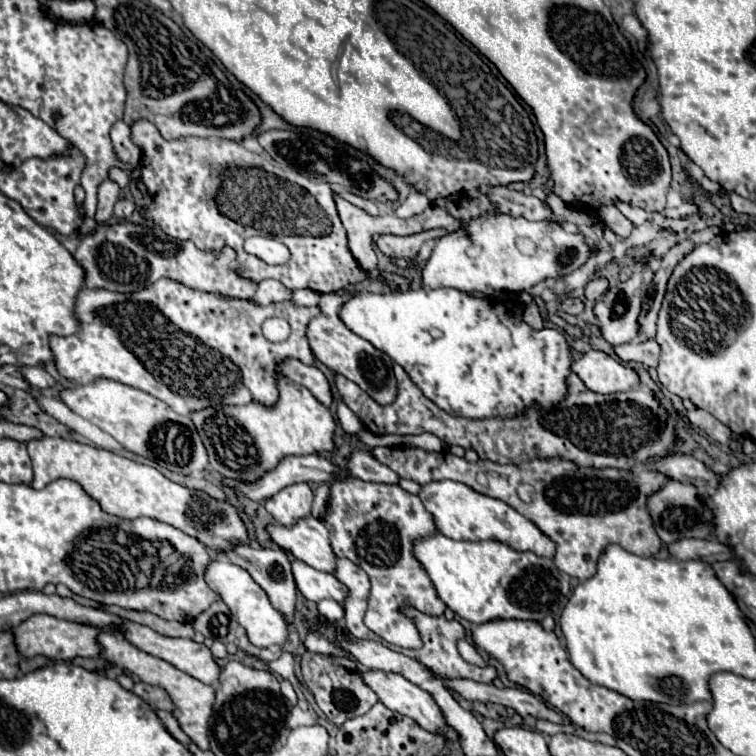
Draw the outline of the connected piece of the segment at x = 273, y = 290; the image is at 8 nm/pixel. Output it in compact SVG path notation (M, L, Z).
M264 279L264 281L260 281L258 291L252 299L254 299L254 303L266 305L266 303L272 303L272 301L286 301L290 297L292 297L292 291L288 287L284 287L280 281Z

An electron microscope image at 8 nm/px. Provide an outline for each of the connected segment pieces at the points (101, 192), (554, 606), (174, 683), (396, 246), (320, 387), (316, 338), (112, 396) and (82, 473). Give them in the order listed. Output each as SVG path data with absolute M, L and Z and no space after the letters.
M110 179L102 181L102 185L98 187L98 209L94 217L98 223L106 223L112 217L112 207L118 201L118 193L120 193L120 187L114 181Z
M436 533L416 541L414 553L426 567L438 597L458 617L476 625L494 619L542 621L546 615L558 619L568 603L570 577L562 573L552 559L518 553L500 541L454 541Z
M100 633L98 641L102 645L102 657L114 665L118 665L120 669L126 669L134 675L140 677L140 681L150 683L150 685L158 685L164 687L168 691L168 695L172 697L174 705L176 705L176 719L182 725L182 729L192 737L192 741L200 747L200 749L210 749L208 743L208 719L212 715L212 703L214 703L214 689L194 677L190 677L188 673L176 669L172 663L158 659L146 651L140 651L138 647L134 647L130 641L126 641L122 635L114 635L114 633Z
M432 229L432 231L424 231L420 235L410 235L404 237L390 237L390 235L382 235L376 241L376 247L388 255L388 257L396 257L396 259L404 259L404 257L416 257L420 247L424 245L424 241L430 239L440 239L444 235L448 235L454 229Z
M286 359L280 365L280 373L284 373L290 381L306 387L322 405L330 407L334 403L334 395L332 395L332 387L326 379L326 375L310 365L304 365L296 359Z
M348 291L342 293L326 293L320 295L320 315L314 317L308 325L308 341L310 347L314 351L314 357L318 361L322 361L328 369L344 375L346 379L354 381L362 391L366 391L376 403L380 405L390 405L396 399L398 387L396 387L396 379L394 379L394 371L392 371L392 359L378 351L374 345L370 345L366 339L358 337L356 333L352 333L342 319L338 317L342 303L348 299Z
M96 379L90 385L62 389L60 397L74 413L110 433L122 447L158 463L160 467L184 475L208 469L208 455L192 419L174 413L164 401L146 391L110 379Z
M42 437L26 443L28 455L34 467L34 489L42 489L48 483L64 477L78 481L90 497L94 497L100 507L122 519L150 517L162 523L168 523L186 535L198 539L202 545L214 551L232 551L236 545L248 545L248 529L230 501L212 499L204 491L194 491L166 479L158 469L150 465L136 463L132 459L120 457L112 451L92 447L62 437Z

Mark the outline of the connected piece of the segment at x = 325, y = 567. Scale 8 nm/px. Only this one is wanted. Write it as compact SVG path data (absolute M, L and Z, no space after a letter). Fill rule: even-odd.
M306 517L294 527L270 525L268 533L278 547L292 553L296 559L308 563L318 571L334 571L336 555L330 545L330 533L320 519Z

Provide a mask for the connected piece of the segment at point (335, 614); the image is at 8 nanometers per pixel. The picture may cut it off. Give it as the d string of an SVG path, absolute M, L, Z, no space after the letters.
M322 599L322 601L318 603L318 611L320 611L320 615L328 617L330 621L338 621L338 623L344 621L344 607L342 607L340 603L336 603L336 601Z

